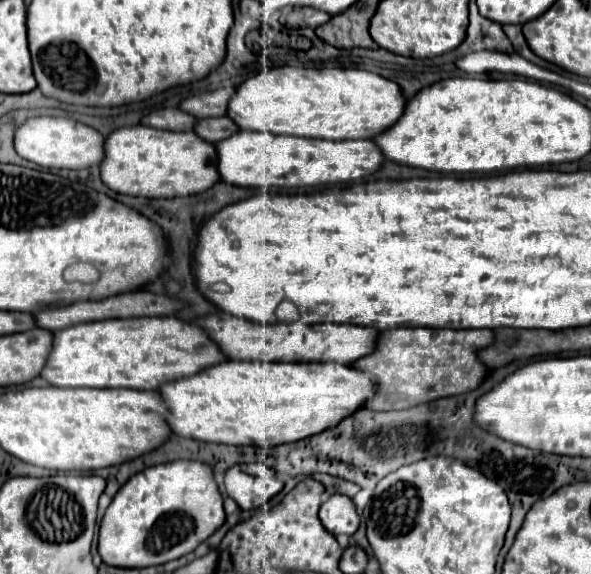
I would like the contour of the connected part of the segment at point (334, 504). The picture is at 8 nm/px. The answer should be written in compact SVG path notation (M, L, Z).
M331 495L319 509L319 519L333 535L353 535L359 527L359 515L347 495Z

